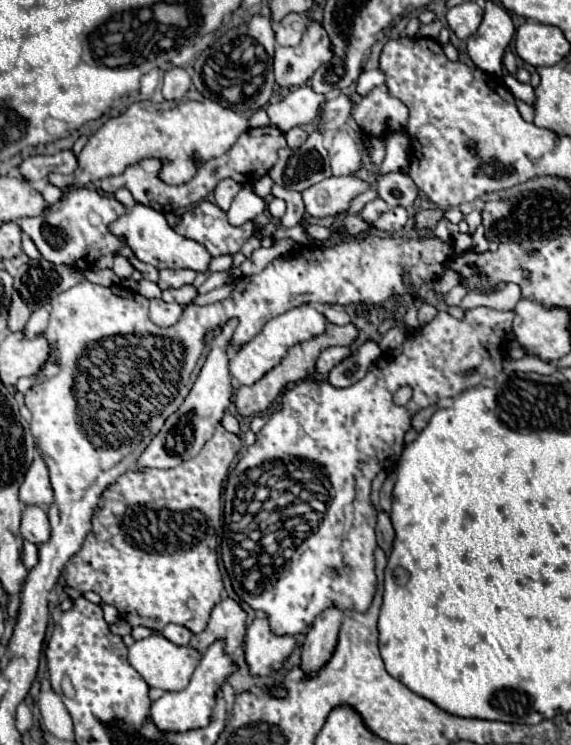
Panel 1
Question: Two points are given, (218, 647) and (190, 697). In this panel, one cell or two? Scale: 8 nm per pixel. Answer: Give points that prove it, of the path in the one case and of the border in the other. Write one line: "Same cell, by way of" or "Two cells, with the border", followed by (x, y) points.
Same cell, by way of (200, 677)

